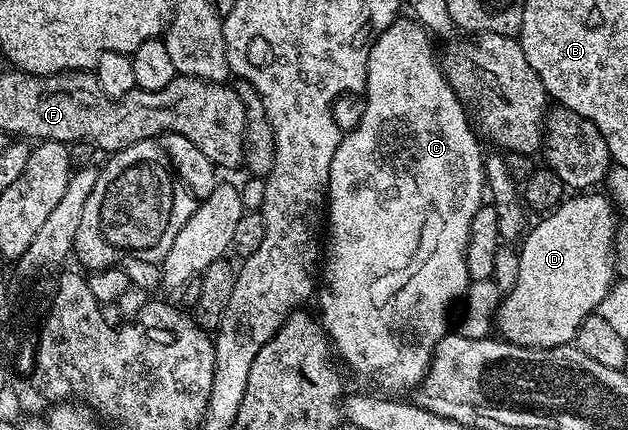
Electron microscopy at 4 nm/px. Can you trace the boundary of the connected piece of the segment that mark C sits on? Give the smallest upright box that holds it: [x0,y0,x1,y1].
[319,19,486,390]

